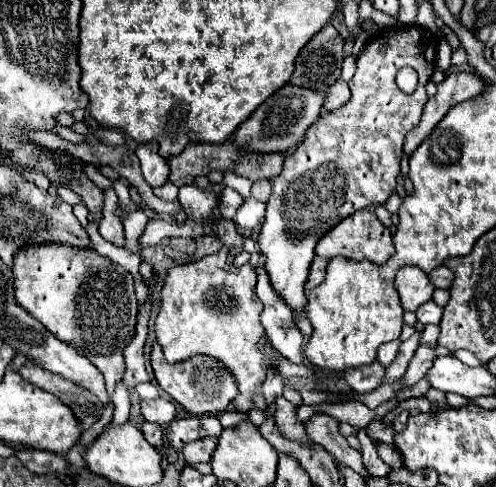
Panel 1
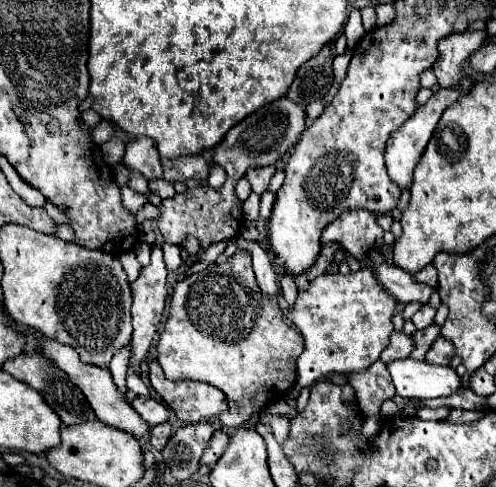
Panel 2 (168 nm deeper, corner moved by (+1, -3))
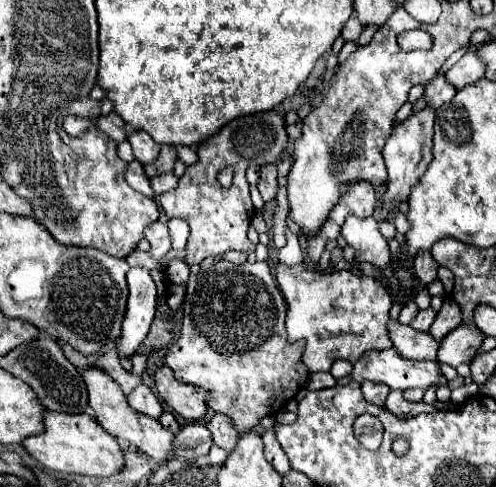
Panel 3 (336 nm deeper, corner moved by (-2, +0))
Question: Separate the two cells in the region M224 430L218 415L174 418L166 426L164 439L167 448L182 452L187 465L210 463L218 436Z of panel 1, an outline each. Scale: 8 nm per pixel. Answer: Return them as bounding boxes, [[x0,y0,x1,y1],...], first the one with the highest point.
[[164,414,224,452],[181,437,218,465]]

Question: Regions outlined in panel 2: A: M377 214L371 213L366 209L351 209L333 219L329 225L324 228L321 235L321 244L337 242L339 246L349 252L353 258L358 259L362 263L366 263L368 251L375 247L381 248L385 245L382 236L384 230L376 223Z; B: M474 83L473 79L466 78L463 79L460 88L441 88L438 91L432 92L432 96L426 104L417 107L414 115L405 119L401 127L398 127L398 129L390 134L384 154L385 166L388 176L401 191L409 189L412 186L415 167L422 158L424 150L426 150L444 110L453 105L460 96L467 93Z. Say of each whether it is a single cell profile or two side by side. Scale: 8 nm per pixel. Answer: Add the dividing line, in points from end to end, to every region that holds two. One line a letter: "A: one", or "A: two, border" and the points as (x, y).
A: one
B: one

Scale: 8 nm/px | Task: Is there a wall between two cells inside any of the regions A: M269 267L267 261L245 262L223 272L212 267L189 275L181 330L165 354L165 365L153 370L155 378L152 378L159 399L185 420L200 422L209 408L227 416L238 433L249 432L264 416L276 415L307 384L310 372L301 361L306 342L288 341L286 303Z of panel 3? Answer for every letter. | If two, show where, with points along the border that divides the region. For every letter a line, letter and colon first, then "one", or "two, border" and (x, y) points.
A: two, border (165, 365), (179, 382), (203, 387), (209, 393), (206, 400), (208, 407)

